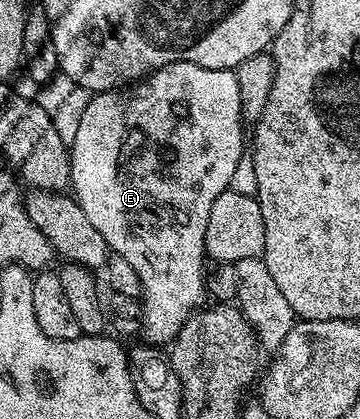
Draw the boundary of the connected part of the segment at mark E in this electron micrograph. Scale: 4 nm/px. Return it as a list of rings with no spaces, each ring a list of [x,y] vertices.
[[[176,61],[150,73],[148,77],[120,89],[108,93],[90,96],[87,111],[83,111],[83,119],[79,119],[79,131],[75,131],[75,139],[71,142],[71,157],[74,162],[81,161],[79,177],[85,181],[101,181],[101,217],[99,228],[103,239],[116,256],[127,259],[131,267],[139,275],[141,296],[139,304],[141,315],[139,326],[145,332],[150,346],[165,347],[172,342],[183,327],[187,318],[192,317],[201,300],[206,300],[205,279],[207,276],[207,258],[205,256],[205,236],[207,235],[207,219],[211,219],[211,207],[215,199],[224,189],[230,188],[235,167],[240,157],[247,153],[247,133],[244,133],[241,119],[241,100],[239,99],[239,83],[237,74],[232,69],[212,69],[199,67],[195,63]]]

